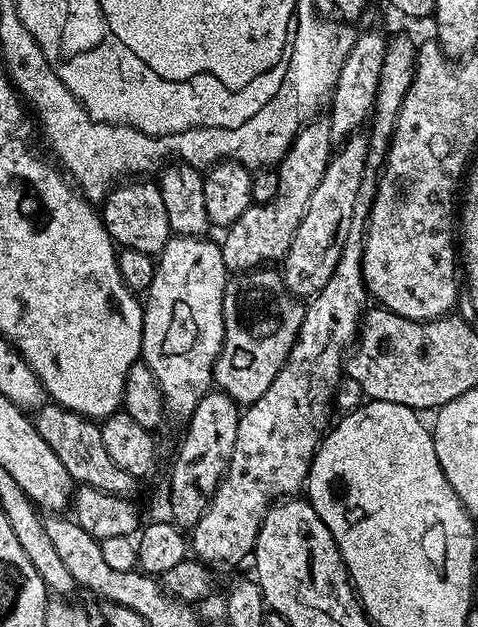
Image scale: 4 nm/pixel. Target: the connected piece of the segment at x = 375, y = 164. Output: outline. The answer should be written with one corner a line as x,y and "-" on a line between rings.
389,37
387,44
378,80
376,109
370,119
372,134
367,135
368,165
364,168
350,232
334,268
334,276
330,276
326,288
305,305
302,328
290,348
288,359
278,376
274,376
274,384
241,413
238,440
234,440
228,473
221,477
204,515
190,530
191,553
216,572
238,565
247,554
249,557
255,551
264,518
273,503
301,493
308,480
312,458
330,426
328,413
332,410
332,397
336,394
340,374
342,378
346,355
360,333
367,302
370,302
364,280
364,221
376,200
378,171
387,159
398,112
416,75
417,43
408,38

